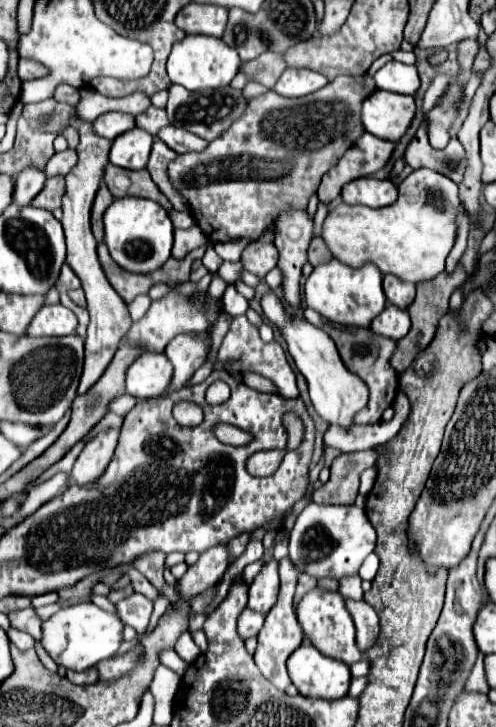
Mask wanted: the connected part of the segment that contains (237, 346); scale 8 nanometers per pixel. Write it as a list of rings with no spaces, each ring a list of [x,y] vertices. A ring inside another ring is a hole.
[[[236,316],[232,318],[230,330],[224,336],[224,342],[214,358],[214,370],[226,370],[232,374],[246,374],[246,372],[256,372],[268,380],[272,380],[272,384],[278,388],[278,394],[282,398],[296,398],[298,396],[298,388],[296,388],[296,376],[286,360],[286,354],[282,350],[282,346],[272,340],[272,342],[264,342],[258,334],[258,328],[254,324],[248,322],[246,316]]]

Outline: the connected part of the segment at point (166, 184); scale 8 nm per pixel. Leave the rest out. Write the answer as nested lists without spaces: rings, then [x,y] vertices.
[[[158,138],[154,140],[152,146],[152,154],[150,154],[150,162],[148,162],[148,172],[152,174],[154,184],[160,188],[160,192],[170,200],[172,208],[176,210],[190,210],[188,200],[172,186],[172,180],[168,176],[168,164],[176,158],[176,154]]]

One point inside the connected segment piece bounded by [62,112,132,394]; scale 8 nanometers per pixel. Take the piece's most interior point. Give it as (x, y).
(109, 320)

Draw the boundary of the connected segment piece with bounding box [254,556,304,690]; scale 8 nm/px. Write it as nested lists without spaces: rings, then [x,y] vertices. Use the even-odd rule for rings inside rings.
[[[286,556],[280,560],[280,594],[278,594],[278,602],[274,604],[274,608],[266,614],[266,622],[258,634],[258,648],[254,652],[254,660],[256,660],[256,666],[260,668],[262,676],[266,680],[270,680],[278,690],[286,690],[292,680],[286,672],[286,660],[288,656],[300,646],[302,638],[304,638],[304,632],[296,620],[296,612],[294,612],[294,604],[292,604],[292,598],[294,598],[294,588],[296,588],[296,582],[298,582],[298,576],[300,576],[300,570],[296,570],[292,566],[292,560]]]

